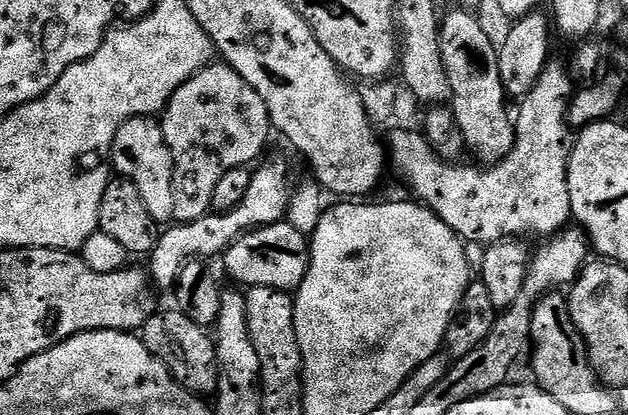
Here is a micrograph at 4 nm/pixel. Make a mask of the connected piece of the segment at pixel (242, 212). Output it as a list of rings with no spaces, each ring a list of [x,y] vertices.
[[[264,163],[253,171],[253,180],[247,189],[247,197],[243,197],[243,201],[239,201],[235,209],[208,213],[193,222],[178,222],[160,232],[155,249],[147,259],[147,270],[158,288],[172,288],[180,276],[180,271],[190,260],[209,261],[212,255],[224,256],[227,248],[240,235],[247,231],[256,231],[258,227],[282,222],[286,218],[291,193],[289,167],[285,163]]]

